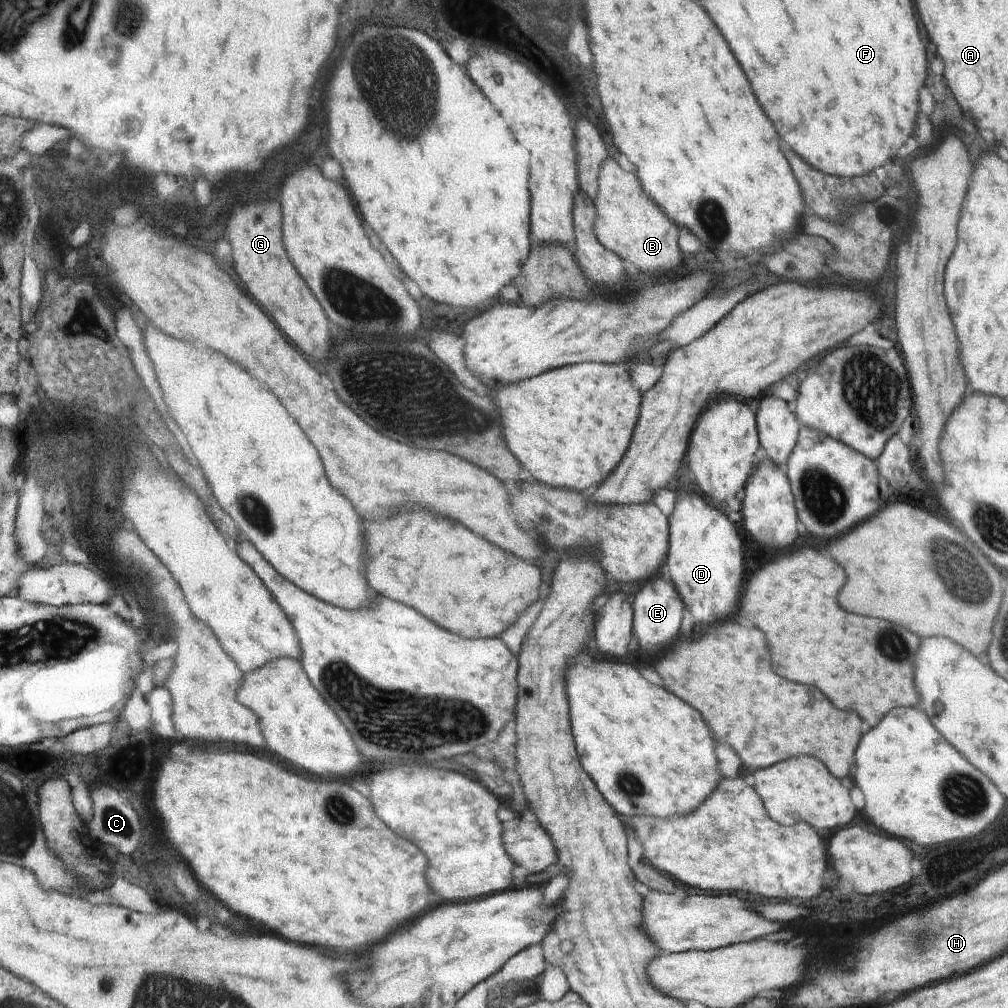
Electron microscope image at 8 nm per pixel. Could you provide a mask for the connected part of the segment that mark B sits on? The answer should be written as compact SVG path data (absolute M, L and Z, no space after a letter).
M608 158L600 171L599 193L596 197L596 224L595 232L599 242L607 250L619 255L620 258L628 260L634 269L638 269L646 274L668 274L682 262L682 254L678 248L678 230L671 218L658 206L648 194L644 194L643 186L632 172L624 172L612 158Z

